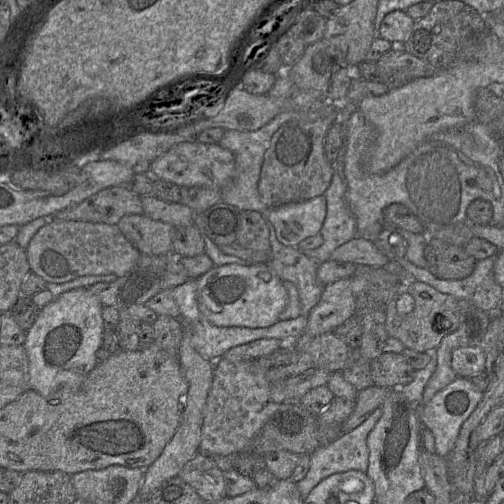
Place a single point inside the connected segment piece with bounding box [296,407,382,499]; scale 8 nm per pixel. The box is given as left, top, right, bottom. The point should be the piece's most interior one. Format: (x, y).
(349, 451)

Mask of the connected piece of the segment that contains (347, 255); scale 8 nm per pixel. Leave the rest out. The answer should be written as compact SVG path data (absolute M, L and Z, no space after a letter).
M355 238L342 244L332 252L330 260L368 267L385 267L389 263L388 258L372 241L363 238Z

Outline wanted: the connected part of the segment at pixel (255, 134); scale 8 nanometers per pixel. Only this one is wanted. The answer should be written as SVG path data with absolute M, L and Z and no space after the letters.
M288 110L279 113L262 128L255 131L225 130L225 133L218 144L230 150L235 157L235 172L230 184L223 188L225 203L236 207L239 211L252 210L259 213L268 213L270 209L260 197L258 182L263 163L264 153L269 148L274 133L285 123L294 119L300 119L301 113L296 110Z

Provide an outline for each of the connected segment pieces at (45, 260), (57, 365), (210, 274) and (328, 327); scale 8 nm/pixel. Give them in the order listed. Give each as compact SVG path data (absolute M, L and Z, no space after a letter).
M48 220L31 239L26 255L31 272L47 283L64 283L89 275L114 274L122 277L141 257L117 225L71 220Z
M85 287L66 291L47 304L26 331L23 347L29 362L29 389L41 395L49 395L61 387L79 388L87 374L98 364L96 351L102 346L105 331L102 318L103 304Z
M266 263L214 266L198 278L197 301L207 320L219 327L269 327L279 321L288 303L284 282Z
M352 278L341 279L325 286L318 304L307 315L306 336L332 333L355 314Z

